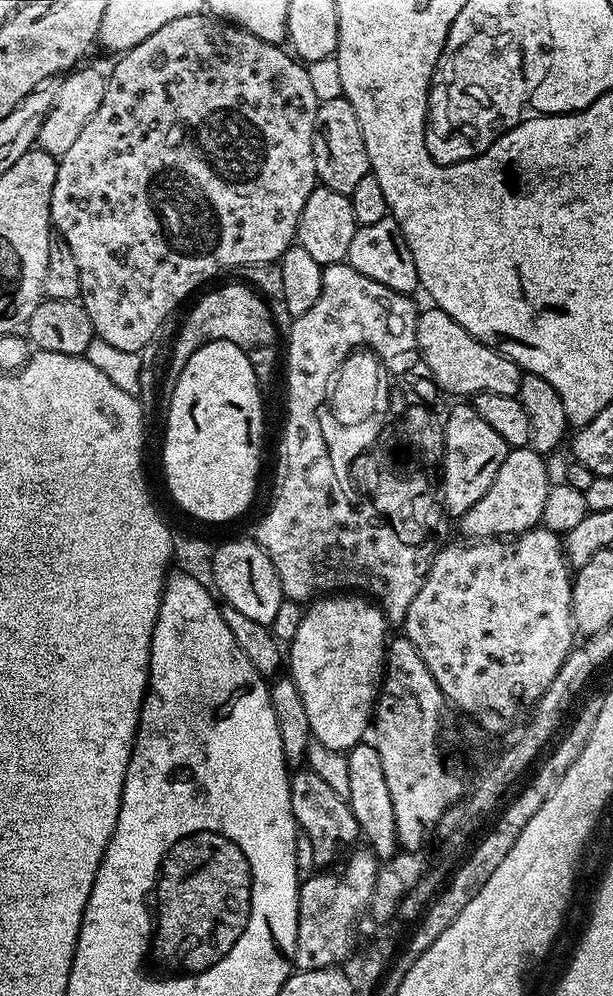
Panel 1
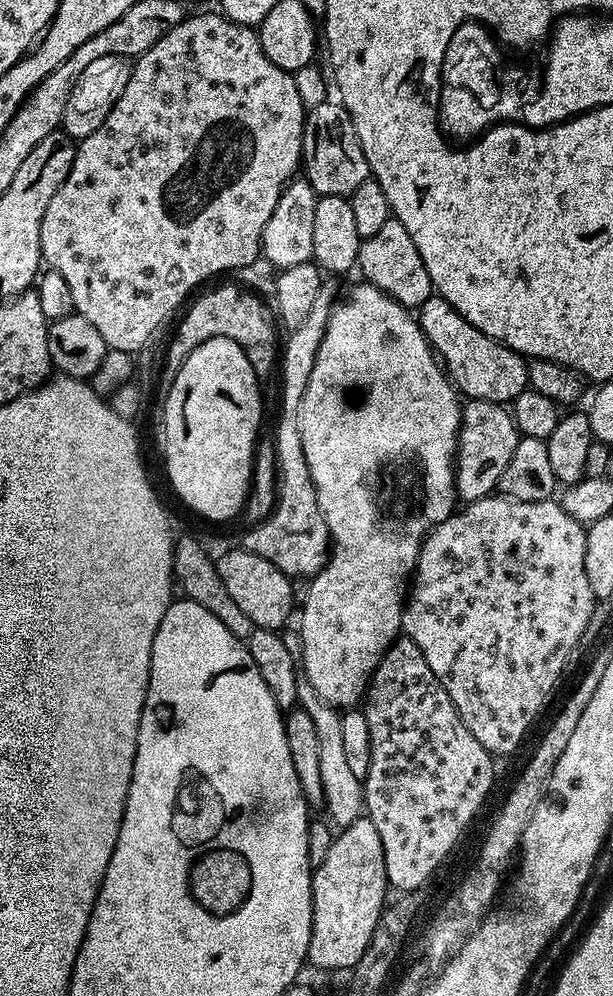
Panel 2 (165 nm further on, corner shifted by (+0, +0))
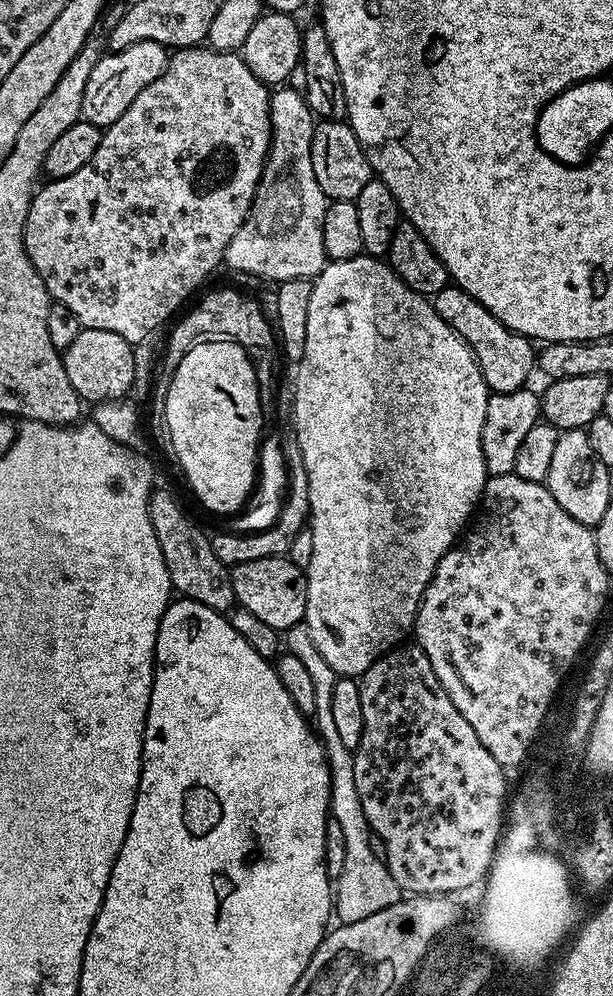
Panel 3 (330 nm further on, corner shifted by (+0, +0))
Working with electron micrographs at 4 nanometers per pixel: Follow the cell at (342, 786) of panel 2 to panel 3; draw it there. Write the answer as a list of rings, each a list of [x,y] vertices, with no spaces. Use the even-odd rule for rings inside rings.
[[[303,622],[287,629],[282,636],[282,644],[287,651],[294,654],[306,665],[306,671],[314,681],[314,728],[323,745],[330,770],[330,802],[328,811],[330,819],[338,822],[342,829],[342,842],[346,842],[346,862],[342,866],[342,874],[334,880],[334,916],[340,924],[362,922],[362,918],[370,918],[370,914],[378,914],[378,910],[386,910],[386,906],[394,906],[402,898],[402,889],[390,874],[387,864],[372,848],[373,837],[366,822],[366,814],[362,814],[362,801],[358,798],[358,786],[354,783],[353,749],[348,748],[338,738],[334,717],[330,714],[330,697],[334,694],[337,675],[318,654],[318,646],[314,646],[314,638],[310,638],[310,630]]]

